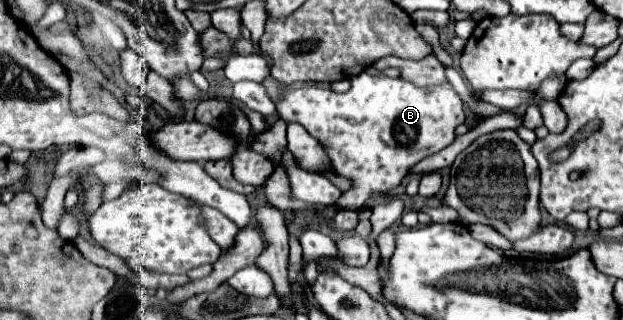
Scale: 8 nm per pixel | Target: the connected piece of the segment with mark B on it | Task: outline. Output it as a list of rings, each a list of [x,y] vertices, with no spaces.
[[[363,72],[351,80],[351,88],[345,94],[305,84],[287,92],[281,100],[279,82],[269,76],[263,86],[277,102],[281,118],[299,122],[313,134],[331,156],[335,172],[351,180],[351,190],[337,200],[341,208],[359,210],[371,194],[385,194],[397,188],[411,166],[449,146],[455,140],[455,126],[465,120],[463,102],[449,82],[439,88],[415,88],[399,78],[373,78]]]

